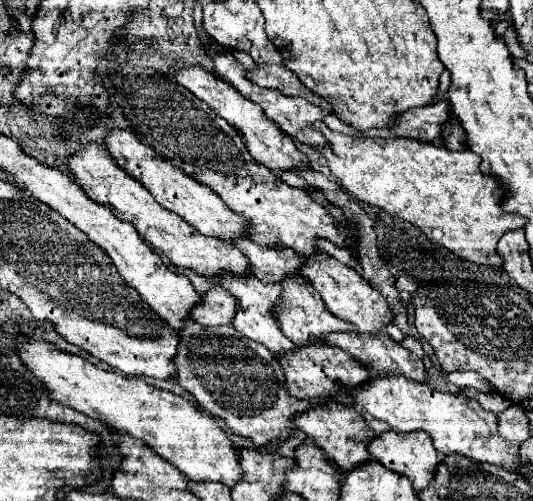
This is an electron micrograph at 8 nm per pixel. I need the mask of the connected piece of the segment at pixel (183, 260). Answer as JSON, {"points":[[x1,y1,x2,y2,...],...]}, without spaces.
{"points":[[98,144,84,146,78,154,74,154,68,160,68,166,70,166,72,174,76,176,76,182,84,188,84,192,90,200,110,208,116,218,134,224,140,238,146,240,150,246,158,248,160,252,164,252,164,256,170,260,170,264,174,264,178,268,190,268,204,278,218,278,222,272,240,274,240,276,250,274,248,258,238,248,234,248,234,244,216,240,216,238,208,238,208,236,200,234,196,228,192,228,178,214,172,214,170,210,162,208,138,180,134,180,120,166,116,166,112,156,102,146,98,146]]}

